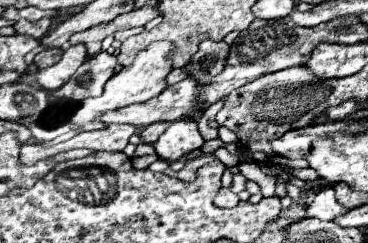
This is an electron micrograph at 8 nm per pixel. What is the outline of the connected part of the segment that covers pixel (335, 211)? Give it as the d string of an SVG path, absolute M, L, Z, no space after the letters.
M324 188L314 196L314 202L308 206L306 216L308 218L319 218L321 220L336 220L338 216L344 216L348 210L342 208L336 198L332 188Z

